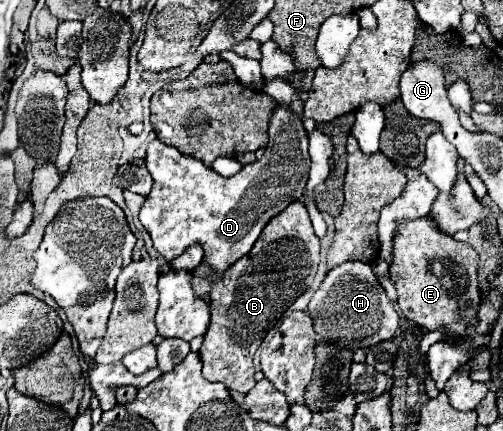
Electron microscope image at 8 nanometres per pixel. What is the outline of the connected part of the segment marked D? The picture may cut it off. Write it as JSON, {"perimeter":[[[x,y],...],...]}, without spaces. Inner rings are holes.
{"perimeter":[[[276,104],[268,126],[268,138],[262,158],[242,166],[232,178],[216,174],[212,168],[204,166],[202,160],[186,156],[174,146],[162,144],[158,138],[148,144],[146,168],[154,178],[154,188],[140,208],[140,222],[148,230],[154,248],[168,264],[190,244],[200,242],[204,260],[220,274],[250,252],[272,216],[280,214],[294,200],[300,200],[310,170],[308,136],[302,118],[286,104]]]}

